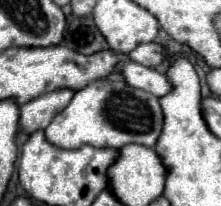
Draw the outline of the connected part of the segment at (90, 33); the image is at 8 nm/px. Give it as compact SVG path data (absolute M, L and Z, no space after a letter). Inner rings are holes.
M84 16L84 18L74 18L64 34L64 44L80 54L94 54L100 50L110 50L108 42L104 40L104 36L100 34L100 30L96 28L92 16Z

